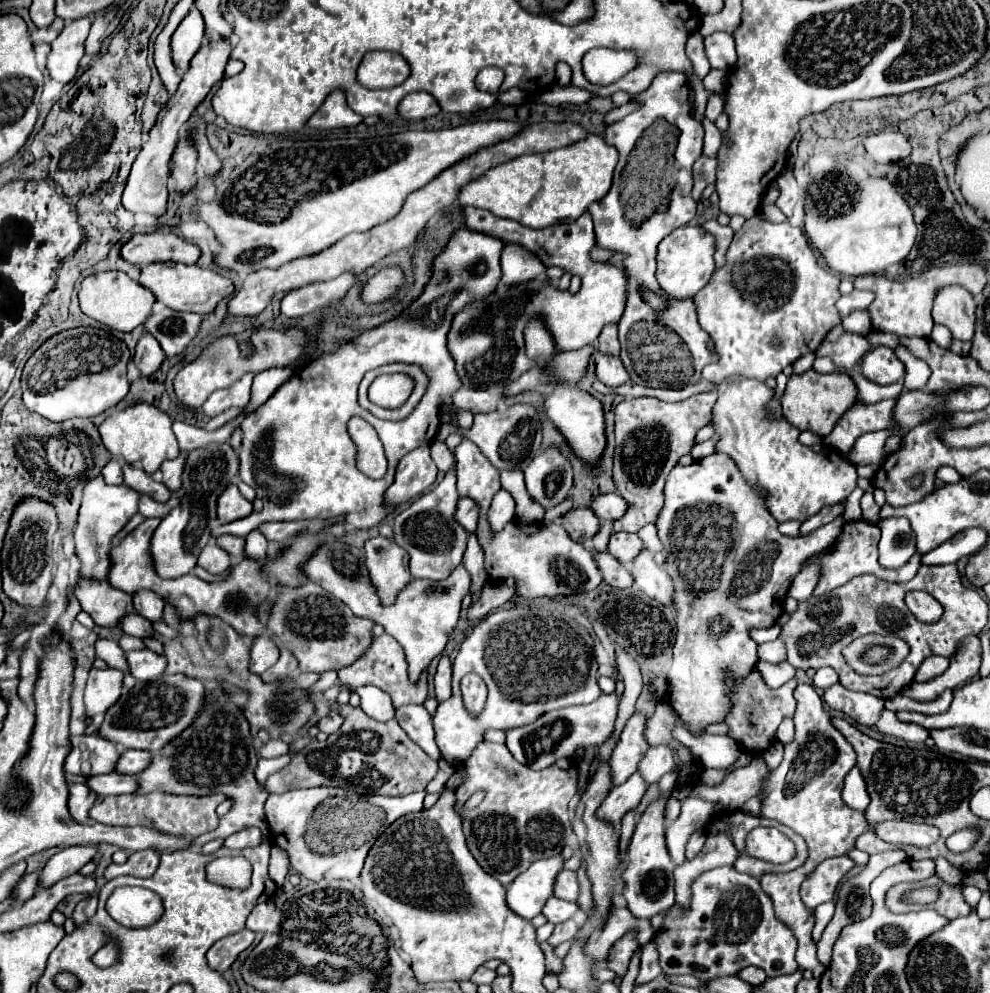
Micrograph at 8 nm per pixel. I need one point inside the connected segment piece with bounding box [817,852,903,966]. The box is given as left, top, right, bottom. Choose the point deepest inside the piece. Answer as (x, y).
(853, 903)

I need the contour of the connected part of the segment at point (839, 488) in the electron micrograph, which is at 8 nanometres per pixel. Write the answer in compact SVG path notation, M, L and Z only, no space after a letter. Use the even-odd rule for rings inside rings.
M731 376L717 386L717 392L719 400L713 408L717 450L729 454L747 482L767 496L769 512L777 522L803 522L821 508L843 502L843 490L855 488L855 466L847 464L839 452L831 446L803 446L795 426L785 420L765 420L765 404L773 398L773 390L763 382Z

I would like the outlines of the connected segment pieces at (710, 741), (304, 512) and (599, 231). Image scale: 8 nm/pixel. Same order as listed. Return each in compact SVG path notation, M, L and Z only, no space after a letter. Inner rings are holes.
M677 725L672 730L672 735L674 740L693 750L695 758L705 768L727 769L743 752L743 748L729 736L719 736L719 734L693 736L682 725Z
M459 228L449 240L447 248L433 262L433 276L425 292L403 312L403 316L363 332L353 342L341 346L333 354L323 354L311 360L301 376L291 376L263 406L249 414L241 422L243 446L241 446L241 478L257 490L257 496L265 500L263 510L257 512L257 520L237 520L233 530L211 530L211 538L221 534L247 536L263 522L299 520L299 518L333 518L345 516L353 528L371 528L379 524L393 508L383 506L383 492L393 484L395 468L401 456L417 446L435 440L441 426L439 408L443 402L451 402L451 394L461 388L455 374L455 360L447 348L447 332L451 322L467 302L485 298L495 292L501 280L501 240ZM389 362L415 362L427 368L431 384L421 398L419 406L401 422L387 422L375 418L371 412L357 404L357 386L367 370ZM361 416L369 420L379 432L389 460L389 470L381 480L367 478L355 466L357 450L347 432L347 420Z
M661 72L655 76L655 80L645 92L633 98L641 102L641 108L625 116L623 120L607 126L607 142L619 150L619 164L615 168L613 180L623 184L615 184L617 192L611 192L611 198L605 196L601 202L589 206L589 214L593 216L595 224L597 246L627 254L623 266L629 278L629 298L619 324L621 362L637 384L649 388L683 388L689 384L697 384L701 380L701 370L707 364L715 362L715 348L711 346L711 336L697 322L693 298L679 302L677 298L667 296L655 278L657 244L675 228L685 226L695 216L695 202L691 200L689 192L693 186L693 164L701 156L703 148L704 130L689 114L691 110L687 104L687 94L689 87L685 74Z

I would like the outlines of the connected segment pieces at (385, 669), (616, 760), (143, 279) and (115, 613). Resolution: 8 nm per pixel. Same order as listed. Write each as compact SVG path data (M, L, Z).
M389 634L375 638L371 648L355 664L351 664L349 668L339 672L339 680L349 690L357 690L359 686L373 684L391 696L395 708L399 708L403 704L423 704L423 700L427 698L427 670L423 672L423 678L419 678L419 682L411 682L411 678L407 674L407 660L405 660L403 648Z
M635 712L625 722L625 728L619 734L619 742L615 744L613 756L609 760L613 772L613 786L623 784L637 770L637 764L649 750L649 744L645 740L645 724L647 718L641 712Z
M155 262L155 264L147 264L141 268L141 276L139 282L149 288L155 298L159 302L163 302L165 306L173 308L173 310L181 310L181 312L197 312L197 314L209 314L213 312L215 304L229 296L233 292L233 282L213 270L203 270L195 264L187 266L187 264L179 264L179 262Z
M81 580L79 586L75 586L75 596L97 626L119 626L121 618L135 612L131 596L111 588L107 580Z

